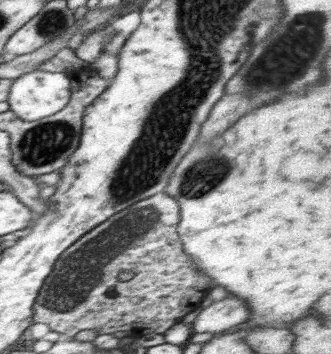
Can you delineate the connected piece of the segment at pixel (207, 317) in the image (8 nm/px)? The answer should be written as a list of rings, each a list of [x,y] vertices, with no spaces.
[[[227,297],[222,301],[213,302],[206,309],[202,309],[190,324],[192,334],[222,333],[236,323],[244,323],[250,317],[250,309],[244,301],[236,297]]]

